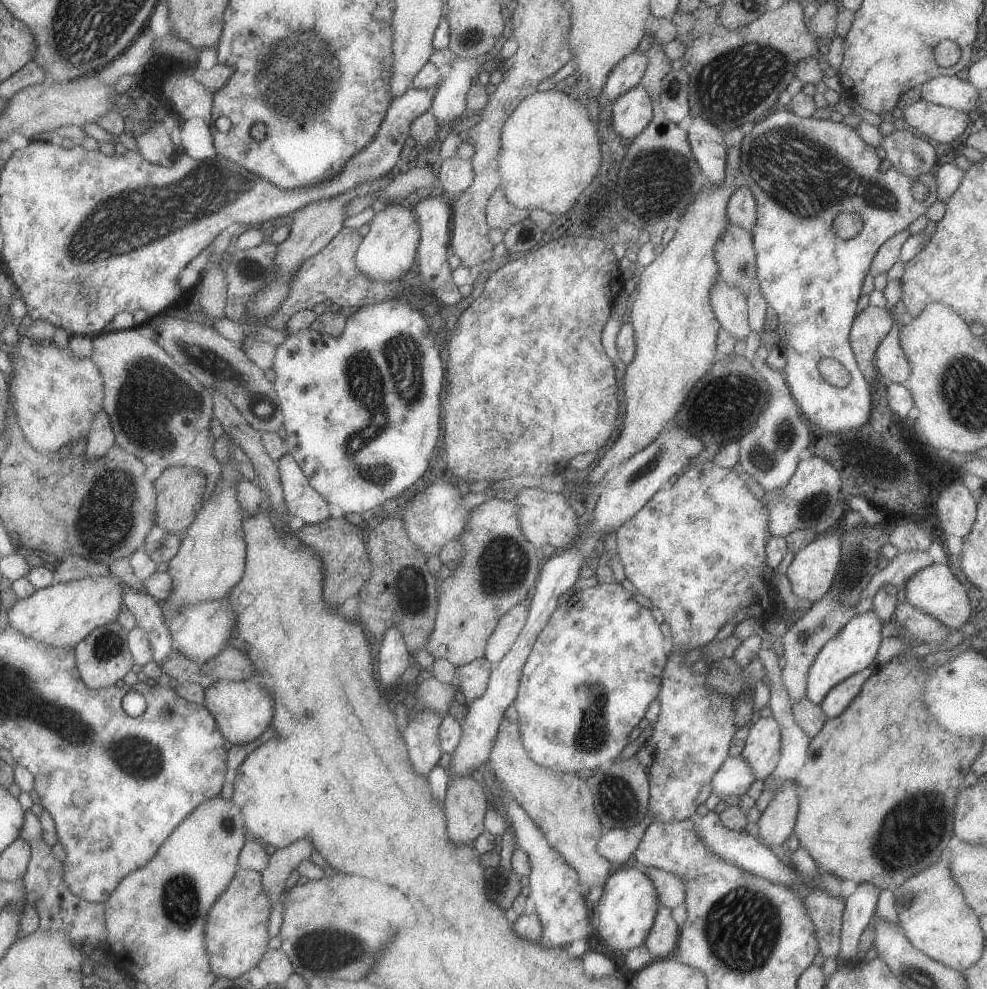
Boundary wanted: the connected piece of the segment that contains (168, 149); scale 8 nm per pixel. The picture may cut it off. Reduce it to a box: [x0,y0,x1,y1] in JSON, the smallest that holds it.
[135,123,178,166]

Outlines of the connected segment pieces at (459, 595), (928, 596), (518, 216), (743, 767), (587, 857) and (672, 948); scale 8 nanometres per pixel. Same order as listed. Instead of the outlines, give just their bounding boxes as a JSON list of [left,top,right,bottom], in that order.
[[426,497,543,663],[906,563,971,631],[486,189,531,231],[712,755,755,798],[487,716,616,890],[645,905,680,960]]

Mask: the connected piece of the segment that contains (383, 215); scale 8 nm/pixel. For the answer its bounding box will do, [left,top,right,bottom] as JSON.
[354,202,420,282]

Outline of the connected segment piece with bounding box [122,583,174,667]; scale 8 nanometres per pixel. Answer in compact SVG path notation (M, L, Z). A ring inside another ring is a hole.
M125 583L122 584L122 594L124 594L124 605L134 616L137 626L140 626L148 636L152 648L152 660L161 667L174 652L170 630L162 616L162 608L151 595L134 590Z

